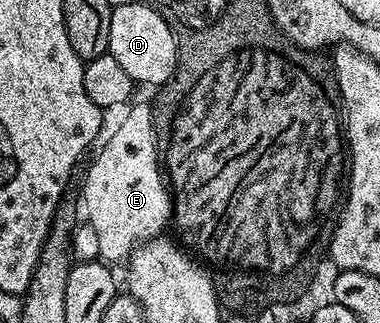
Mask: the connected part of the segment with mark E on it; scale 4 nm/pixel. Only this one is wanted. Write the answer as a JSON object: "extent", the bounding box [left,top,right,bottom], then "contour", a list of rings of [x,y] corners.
{"extent":[82,103,173,265],"contour":[[[142,103],[136,105],[133,104],[129,110],[130,113],[121,121],[120,125],[115,129],[114,133],[111,135],[110,139],[105,143],[104,147],[101,149],[96,162],[94,162],[84,181],[84,187],[82,189],[82,201],[84,203],[84,209],[86,215],[84,215],[85,220],[94,227],[99,240],[100,256],[101,260],[108,262],[109,264],[115,265],[122,261],[122,263],[127,262],[129,258],[133,255],[136,247],[141,247],[143,244],[149,240],[157,238],[163,231],[161,231],[166,225],[169,226],[171,219],[173,218],[173,198],[169,188],[167,187],[162,167],[160,164],[160,149],[156,147],[156,139],[158,140],[157,132],[154,128],[154,114],[153,108],[147,104]]]}

